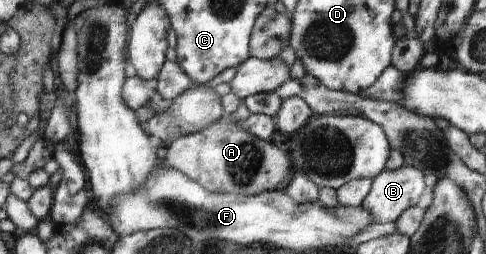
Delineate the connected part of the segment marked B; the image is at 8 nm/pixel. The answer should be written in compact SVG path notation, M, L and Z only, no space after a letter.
M403 166L374 177L371 189L360 207L369 209L374 223L397 221L406 209L420 203L431 179L421 168Z

